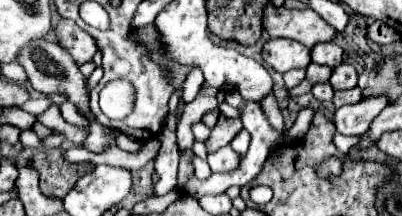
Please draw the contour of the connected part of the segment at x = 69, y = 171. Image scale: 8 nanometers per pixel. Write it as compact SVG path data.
M52 148L40 150L32 166L40 172L40 190L48 198L64 198L76 180L94 168L94 164L68 164L62 158L62 150Z

